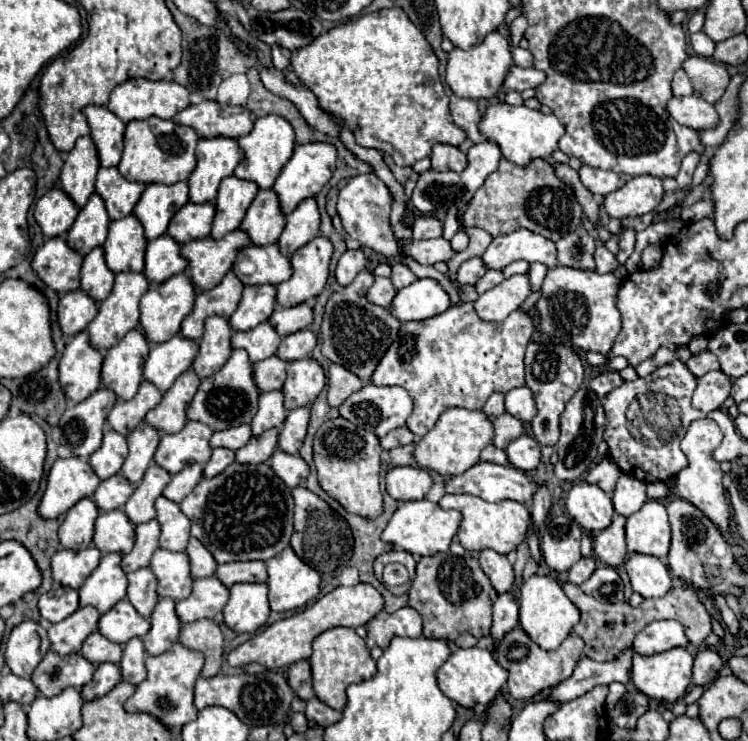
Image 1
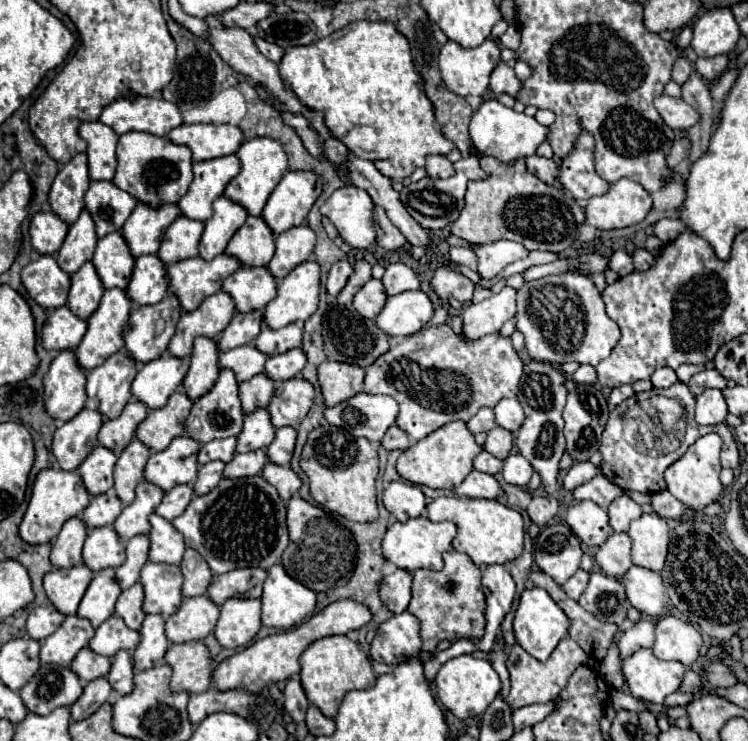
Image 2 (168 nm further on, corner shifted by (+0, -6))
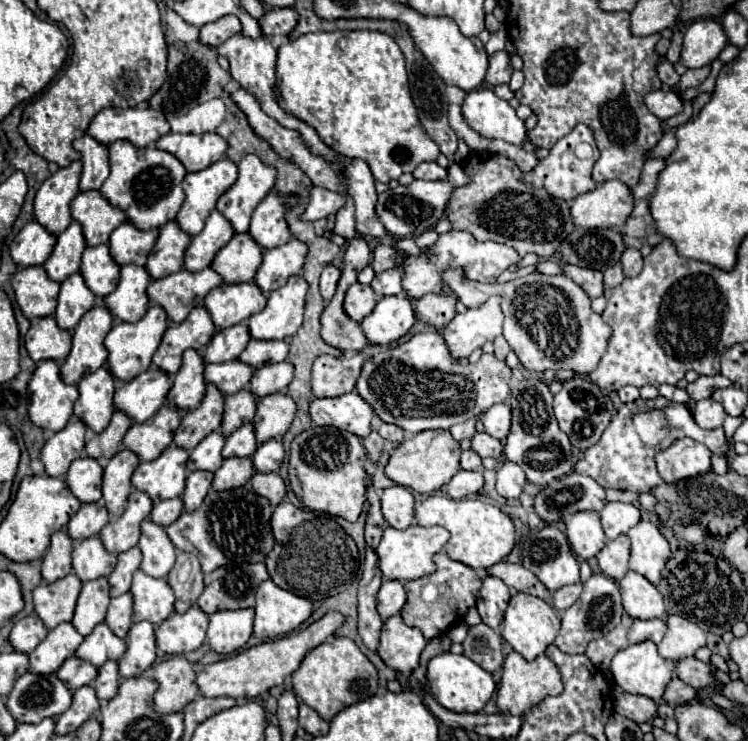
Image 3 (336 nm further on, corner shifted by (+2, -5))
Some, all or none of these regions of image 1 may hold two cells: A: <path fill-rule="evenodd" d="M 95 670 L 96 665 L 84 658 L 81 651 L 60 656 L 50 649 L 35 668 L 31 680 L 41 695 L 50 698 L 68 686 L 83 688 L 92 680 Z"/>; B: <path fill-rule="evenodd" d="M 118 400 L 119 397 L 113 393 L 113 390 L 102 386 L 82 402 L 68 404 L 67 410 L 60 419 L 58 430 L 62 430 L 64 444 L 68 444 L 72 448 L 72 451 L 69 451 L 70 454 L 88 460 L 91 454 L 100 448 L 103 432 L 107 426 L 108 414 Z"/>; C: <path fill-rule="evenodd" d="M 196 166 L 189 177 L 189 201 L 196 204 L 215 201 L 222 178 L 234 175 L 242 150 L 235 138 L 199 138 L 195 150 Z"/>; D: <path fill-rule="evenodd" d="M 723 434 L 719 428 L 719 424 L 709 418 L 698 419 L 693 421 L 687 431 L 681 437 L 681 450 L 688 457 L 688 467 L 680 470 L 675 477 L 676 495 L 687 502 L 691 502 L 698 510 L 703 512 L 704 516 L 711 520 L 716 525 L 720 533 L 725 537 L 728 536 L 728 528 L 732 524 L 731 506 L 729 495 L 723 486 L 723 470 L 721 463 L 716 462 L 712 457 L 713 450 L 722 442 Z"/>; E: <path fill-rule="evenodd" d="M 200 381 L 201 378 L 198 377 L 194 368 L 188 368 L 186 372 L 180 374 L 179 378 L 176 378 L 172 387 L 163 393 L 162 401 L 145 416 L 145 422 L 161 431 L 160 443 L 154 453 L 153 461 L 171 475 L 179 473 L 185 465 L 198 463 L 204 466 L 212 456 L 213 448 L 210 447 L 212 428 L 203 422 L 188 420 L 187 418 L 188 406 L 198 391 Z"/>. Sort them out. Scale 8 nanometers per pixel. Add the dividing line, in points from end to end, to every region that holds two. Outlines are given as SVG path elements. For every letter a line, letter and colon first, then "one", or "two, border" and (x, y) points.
A: one
B: one
C: one
D: one
E: two, border (188, 420), (178, 431), (161, 433)

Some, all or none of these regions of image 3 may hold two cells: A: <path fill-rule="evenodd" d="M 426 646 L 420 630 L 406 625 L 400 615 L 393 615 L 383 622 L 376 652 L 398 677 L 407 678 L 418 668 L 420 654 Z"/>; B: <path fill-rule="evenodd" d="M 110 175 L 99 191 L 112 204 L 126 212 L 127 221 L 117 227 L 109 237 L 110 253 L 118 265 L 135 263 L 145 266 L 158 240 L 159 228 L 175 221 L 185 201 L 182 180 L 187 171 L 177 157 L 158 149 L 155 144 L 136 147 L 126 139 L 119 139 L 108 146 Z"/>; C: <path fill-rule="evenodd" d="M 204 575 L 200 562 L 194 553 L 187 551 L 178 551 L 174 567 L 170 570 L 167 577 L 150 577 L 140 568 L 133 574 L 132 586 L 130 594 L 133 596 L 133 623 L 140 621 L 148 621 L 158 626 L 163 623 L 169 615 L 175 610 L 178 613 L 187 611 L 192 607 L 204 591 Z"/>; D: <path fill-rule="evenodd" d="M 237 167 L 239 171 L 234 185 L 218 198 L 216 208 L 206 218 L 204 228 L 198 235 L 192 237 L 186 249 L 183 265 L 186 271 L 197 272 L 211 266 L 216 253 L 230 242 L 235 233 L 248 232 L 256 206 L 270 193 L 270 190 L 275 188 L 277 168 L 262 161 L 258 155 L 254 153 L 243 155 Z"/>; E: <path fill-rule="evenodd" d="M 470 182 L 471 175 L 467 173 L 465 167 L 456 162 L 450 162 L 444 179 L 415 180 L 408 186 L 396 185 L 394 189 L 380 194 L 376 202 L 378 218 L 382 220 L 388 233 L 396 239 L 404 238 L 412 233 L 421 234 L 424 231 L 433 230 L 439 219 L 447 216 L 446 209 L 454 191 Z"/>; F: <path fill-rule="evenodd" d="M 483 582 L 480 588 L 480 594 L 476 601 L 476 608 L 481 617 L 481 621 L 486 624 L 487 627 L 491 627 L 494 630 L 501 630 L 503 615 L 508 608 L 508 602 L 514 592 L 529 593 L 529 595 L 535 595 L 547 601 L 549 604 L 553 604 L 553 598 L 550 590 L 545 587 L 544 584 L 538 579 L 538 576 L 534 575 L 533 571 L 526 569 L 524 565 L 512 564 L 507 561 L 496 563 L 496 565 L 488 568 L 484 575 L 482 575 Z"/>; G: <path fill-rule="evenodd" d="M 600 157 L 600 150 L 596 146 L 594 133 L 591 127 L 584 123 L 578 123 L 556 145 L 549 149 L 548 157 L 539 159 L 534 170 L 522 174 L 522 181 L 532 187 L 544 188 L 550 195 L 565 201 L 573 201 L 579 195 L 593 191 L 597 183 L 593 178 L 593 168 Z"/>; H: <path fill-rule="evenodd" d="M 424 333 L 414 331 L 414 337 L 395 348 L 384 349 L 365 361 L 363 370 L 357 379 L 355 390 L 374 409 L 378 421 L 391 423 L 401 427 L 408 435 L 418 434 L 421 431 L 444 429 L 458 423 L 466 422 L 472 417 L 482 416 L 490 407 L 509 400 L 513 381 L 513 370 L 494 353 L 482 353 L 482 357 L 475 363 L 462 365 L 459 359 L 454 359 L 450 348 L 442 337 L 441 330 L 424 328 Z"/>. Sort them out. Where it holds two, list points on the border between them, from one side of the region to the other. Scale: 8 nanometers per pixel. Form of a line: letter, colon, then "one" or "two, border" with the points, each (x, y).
A: one
B: two, border (127, 221), (133, 222), (142, 229), (158, 229)
C: two, border (167, 577), (167, 583), (174, 595), (173, 607), (175, 609)
D: two, border (215, 209), (229, 221), (235, 232)
E: one
F: two, border (485, 573), (497, 576), (512, 591)
G: one
H: one

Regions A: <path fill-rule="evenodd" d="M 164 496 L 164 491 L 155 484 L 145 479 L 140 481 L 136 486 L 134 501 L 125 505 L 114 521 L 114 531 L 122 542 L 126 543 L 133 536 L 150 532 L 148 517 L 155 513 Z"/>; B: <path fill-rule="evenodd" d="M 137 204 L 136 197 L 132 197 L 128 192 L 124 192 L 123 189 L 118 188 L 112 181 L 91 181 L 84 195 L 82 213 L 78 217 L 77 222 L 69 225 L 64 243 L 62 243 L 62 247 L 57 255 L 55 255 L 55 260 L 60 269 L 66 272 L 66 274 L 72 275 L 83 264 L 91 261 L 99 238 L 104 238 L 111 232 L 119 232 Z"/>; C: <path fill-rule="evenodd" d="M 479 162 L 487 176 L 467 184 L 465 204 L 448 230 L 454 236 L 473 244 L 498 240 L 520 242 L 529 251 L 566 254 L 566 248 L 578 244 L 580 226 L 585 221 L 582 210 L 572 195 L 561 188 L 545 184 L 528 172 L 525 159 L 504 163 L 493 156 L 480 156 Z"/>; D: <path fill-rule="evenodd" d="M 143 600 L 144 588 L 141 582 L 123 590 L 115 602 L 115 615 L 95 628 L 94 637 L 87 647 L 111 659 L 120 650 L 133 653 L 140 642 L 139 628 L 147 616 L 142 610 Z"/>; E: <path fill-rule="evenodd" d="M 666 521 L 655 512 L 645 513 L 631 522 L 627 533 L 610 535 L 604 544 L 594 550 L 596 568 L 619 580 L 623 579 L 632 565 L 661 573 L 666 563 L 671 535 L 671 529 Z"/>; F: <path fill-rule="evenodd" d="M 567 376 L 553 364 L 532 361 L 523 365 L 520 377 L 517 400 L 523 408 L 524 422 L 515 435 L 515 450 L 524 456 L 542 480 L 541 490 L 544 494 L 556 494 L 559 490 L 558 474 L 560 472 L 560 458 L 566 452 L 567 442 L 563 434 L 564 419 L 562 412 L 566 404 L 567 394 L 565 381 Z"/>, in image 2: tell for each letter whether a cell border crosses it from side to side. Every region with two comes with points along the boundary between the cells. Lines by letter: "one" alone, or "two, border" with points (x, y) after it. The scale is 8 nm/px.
A: one
B: two, border (83, 208), (91, 217), (95, 234), (98, 238)
C: one
D: two, border (115, 615), (129, 627), (138, 631)
E: two, border (627, 532), (631, 540), (630, 558), (633, 564)
F: one

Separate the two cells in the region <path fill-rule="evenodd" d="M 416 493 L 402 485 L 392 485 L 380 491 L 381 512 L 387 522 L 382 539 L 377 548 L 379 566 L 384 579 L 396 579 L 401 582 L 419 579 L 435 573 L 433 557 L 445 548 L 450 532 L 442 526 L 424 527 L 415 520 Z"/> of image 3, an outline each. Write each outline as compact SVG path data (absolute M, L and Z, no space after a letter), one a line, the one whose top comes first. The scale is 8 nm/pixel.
M398 484L380 491L381 512L387 526L403 530L416 523L414 497L416 493Z
M413 523L410 527L403 530L386 526L377 548L379 566L383 578L408 582L435 573L437 568L433 557L445 548L448 539L450 539L450 532L445 527L438 525L424 527Z

